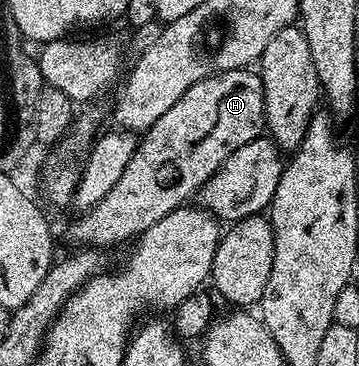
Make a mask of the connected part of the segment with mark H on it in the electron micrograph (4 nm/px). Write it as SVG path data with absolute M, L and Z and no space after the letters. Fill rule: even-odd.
M251 69L237 71L222 71L216 75L205 77L197 81L179 98L177 105L157 121L139 139L139 148L133 153L129 165L125 165L125 173L121 173L117 185L105 193L101 201L90 211L84 211L78 216L79 220L71 227L71 239L75 245L86 245L91 249L108 249L114 243L123 243L126 239L134 240L142 235L149 225L157 225L157 221L164 219L169 213L173 213L178 207L184 206L187 199L196 194L200 187L221 169L221 165L241 145L249 145L264 130L263 114L265 113L265 97L263 96L263 82L258 74Z

